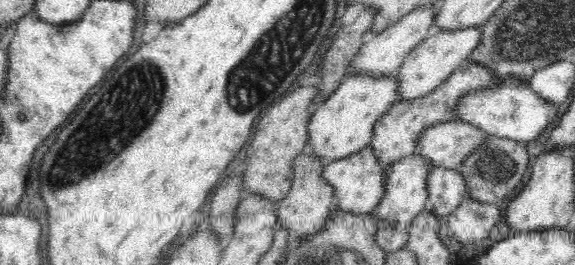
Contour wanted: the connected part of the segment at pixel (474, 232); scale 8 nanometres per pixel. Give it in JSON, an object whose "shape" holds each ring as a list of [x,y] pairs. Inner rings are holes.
{"shape":[[[467,200],[451,212],[447,225],[449,230],[464,245],[480,243],[491,236],[491,230],[501,222],[501,211],[497,204]]]}

